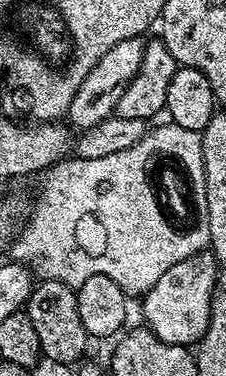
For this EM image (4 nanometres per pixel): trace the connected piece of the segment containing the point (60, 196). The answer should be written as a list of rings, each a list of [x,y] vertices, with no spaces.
[[[173,123],[165,124],[155,129],[153,126],[140,143],[116,151],[114,157],[74,157],[43,172],[40,188],[54,205],[54,225],[46,225],[46,233],[38,233],[38,241],[22,241],[22,260],[32,255],[32,249],[38,249],[38,257],[60,257],[62,249],[78,249],[78,257],[86,257],[89,277],[108,275],[118,285],[128,287],[131,294],[142,295],[168,267],[203,252],[209,246],[210,232],[208,199],[202,182],[202,135],[188,133]]]

